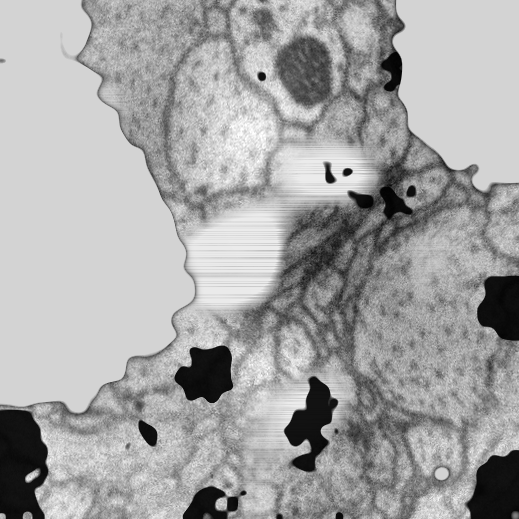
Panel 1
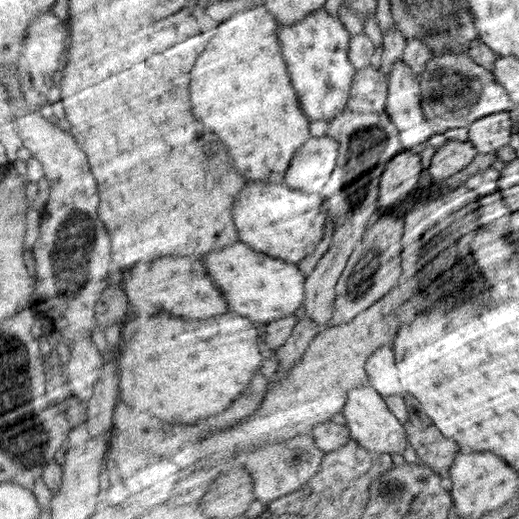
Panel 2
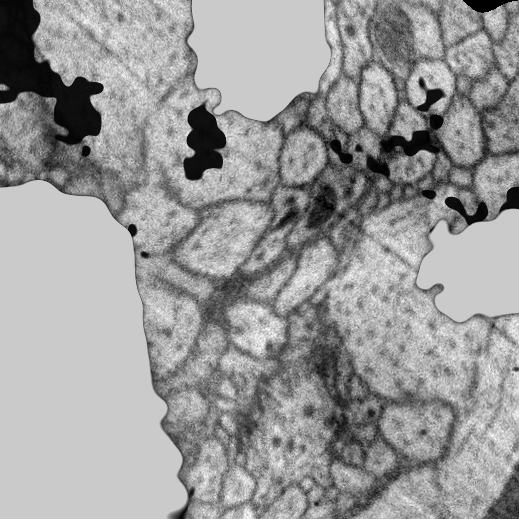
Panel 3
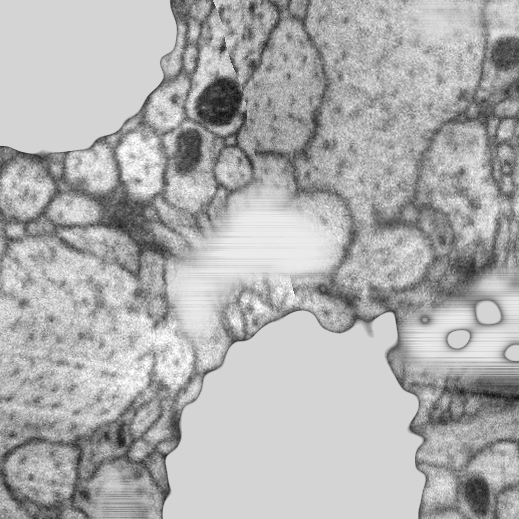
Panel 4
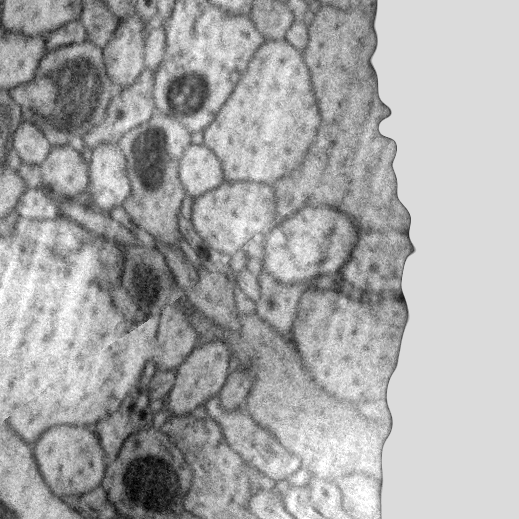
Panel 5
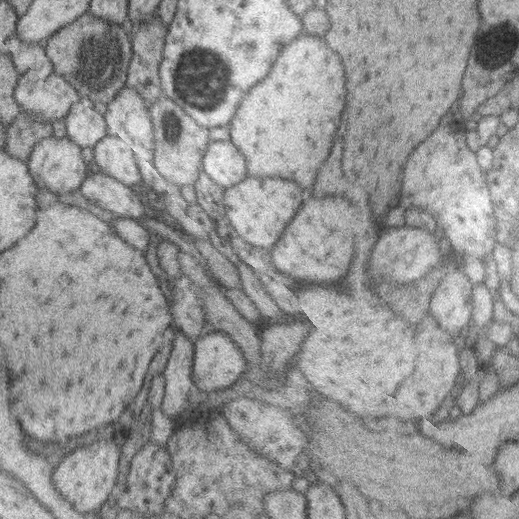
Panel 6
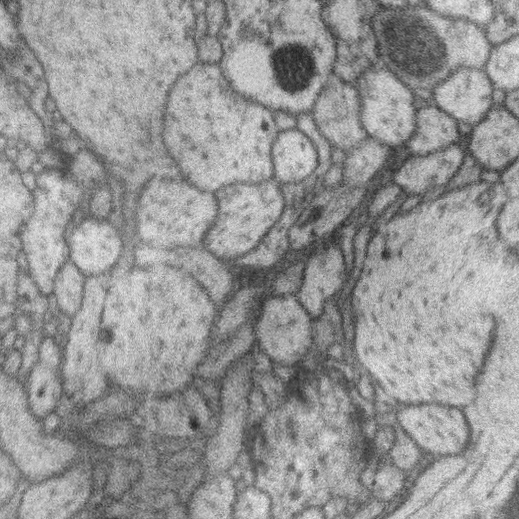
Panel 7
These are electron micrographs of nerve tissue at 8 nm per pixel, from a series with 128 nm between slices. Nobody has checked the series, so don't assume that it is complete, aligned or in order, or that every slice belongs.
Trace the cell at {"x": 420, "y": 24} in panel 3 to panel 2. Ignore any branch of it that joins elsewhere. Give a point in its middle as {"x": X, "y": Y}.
{"x": 457, "y": 95}

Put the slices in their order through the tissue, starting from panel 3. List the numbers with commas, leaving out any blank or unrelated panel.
3, 7, 1, 6, 4, 5, 2

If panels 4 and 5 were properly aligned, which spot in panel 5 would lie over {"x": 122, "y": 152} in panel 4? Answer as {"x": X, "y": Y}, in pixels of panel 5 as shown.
{"x": 94, "y": 150}

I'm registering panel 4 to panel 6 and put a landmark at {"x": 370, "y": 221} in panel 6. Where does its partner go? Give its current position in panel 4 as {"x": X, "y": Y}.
{"x": 379, "y": 210}

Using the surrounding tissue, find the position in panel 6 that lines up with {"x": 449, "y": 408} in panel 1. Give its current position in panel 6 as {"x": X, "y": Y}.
{"x": 76, "y": 418}

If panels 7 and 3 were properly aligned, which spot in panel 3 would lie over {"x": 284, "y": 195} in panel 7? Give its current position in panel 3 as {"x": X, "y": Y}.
{"x": 288, "y": 202}

